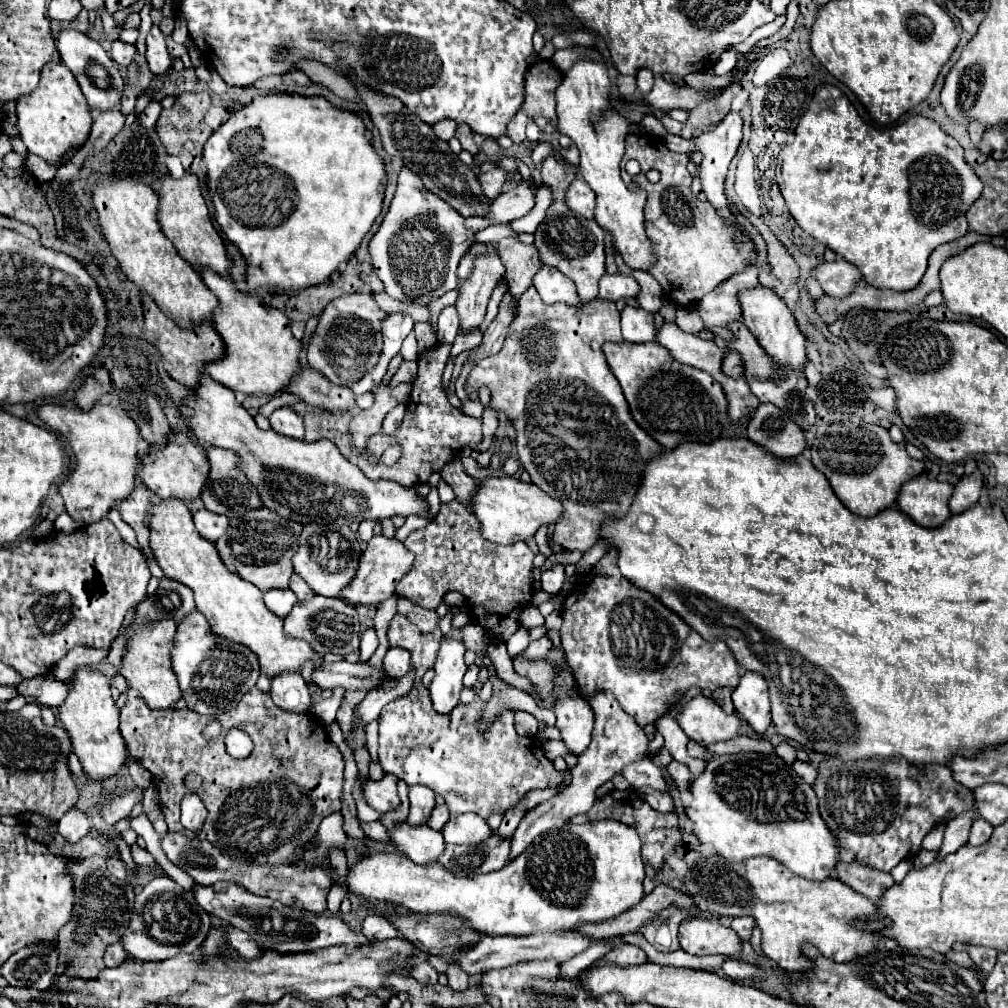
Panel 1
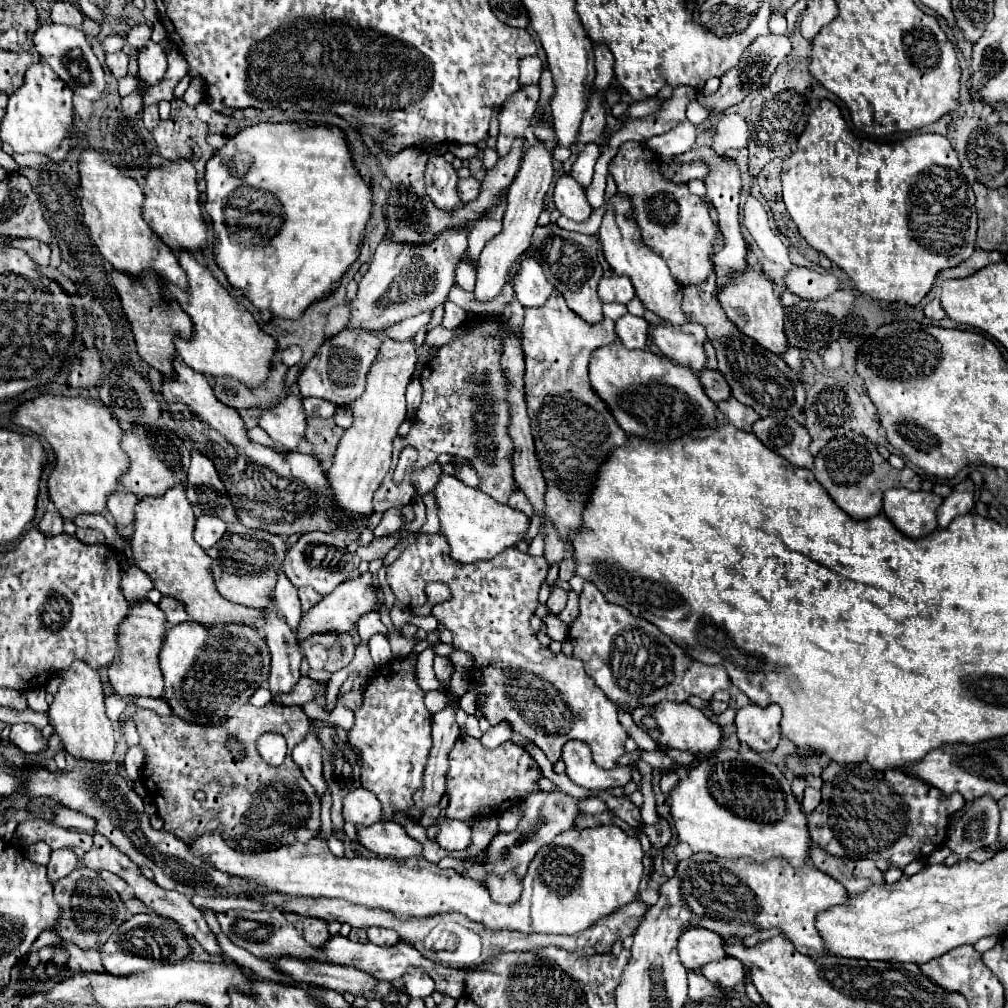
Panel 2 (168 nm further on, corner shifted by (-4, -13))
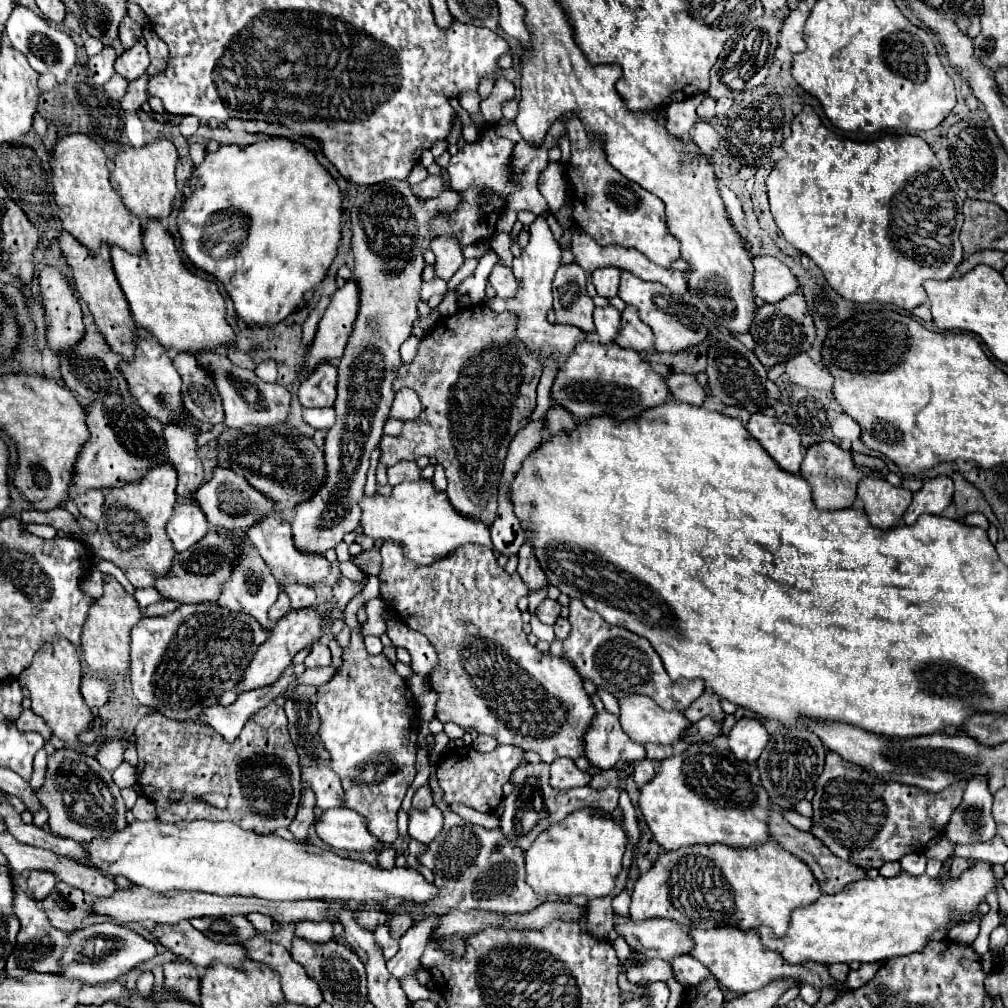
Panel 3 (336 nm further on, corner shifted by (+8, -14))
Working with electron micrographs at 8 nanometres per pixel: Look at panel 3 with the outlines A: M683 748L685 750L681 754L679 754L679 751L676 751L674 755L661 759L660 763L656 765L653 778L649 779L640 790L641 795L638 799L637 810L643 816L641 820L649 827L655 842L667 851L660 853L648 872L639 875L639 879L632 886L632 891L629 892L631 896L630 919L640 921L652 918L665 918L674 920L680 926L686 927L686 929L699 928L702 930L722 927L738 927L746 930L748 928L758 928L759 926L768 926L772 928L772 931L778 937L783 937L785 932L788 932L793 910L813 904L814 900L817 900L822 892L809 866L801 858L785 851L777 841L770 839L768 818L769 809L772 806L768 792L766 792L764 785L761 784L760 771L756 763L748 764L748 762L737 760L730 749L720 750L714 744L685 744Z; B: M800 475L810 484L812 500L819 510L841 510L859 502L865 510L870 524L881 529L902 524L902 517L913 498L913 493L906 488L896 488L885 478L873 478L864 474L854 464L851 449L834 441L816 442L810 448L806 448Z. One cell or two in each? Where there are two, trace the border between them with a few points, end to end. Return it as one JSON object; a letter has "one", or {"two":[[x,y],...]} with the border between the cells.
{"A":{"two":[[770,839],[749,846],[730,846],[719,842],[697,843],[667,851]]},"B":{"two":[[866,476],[856,485],[857,501]]}}

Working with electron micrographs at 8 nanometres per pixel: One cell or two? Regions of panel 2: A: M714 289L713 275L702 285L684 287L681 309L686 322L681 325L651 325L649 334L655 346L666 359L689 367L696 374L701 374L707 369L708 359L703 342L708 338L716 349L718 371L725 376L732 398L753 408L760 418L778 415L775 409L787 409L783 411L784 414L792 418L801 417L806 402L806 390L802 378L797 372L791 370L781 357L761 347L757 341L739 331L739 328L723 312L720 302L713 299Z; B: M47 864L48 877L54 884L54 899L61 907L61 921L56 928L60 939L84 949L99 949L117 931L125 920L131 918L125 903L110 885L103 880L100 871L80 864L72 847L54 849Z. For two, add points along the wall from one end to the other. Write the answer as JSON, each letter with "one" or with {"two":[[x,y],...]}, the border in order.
{"A":{"two":[[686,322],[699,323],[707,337]]},"B":{"two":[[80,864],[66,874],[53,883]]}}

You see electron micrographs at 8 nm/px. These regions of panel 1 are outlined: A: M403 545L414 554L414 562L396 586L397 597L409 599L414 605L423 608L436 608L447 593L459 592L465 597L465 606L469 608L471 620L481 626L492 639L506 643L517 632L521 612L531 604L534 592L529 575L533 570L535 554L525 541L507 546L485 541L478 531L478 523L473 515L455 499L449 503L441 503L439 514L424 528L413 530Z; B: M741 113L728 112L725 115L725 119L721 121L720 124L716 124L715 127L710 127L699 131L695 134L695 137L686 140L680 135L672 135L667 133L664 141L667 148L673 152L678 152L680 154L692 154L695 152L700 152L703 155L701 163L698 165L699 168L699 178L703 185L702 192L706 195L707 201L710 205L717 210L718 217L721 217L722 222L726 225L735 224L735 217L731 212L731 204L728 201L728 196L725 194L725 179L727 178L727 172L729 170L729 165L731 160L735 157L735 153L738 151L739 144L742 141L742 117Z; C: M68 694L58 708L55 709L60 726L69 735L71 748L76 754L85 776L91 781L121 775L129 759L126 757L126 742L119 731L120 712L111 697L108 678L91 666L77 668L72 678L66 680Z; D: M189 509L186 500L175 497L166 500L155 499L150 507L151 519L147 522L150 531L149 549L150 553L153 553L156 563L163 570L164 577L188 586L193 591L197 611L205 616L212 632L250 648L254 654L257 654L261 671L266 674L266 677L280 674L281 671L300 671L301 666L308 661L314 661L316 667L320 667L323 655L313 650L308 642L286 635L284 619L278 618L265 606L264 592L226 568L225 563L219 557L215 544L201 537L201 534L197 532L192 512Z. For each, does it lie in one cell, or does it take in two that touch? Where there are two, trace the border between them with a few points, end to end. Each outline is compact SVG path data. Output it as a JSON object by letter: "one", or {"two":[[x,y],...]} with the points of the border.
{"A":"one","B":"one","C":"one","D":"one"}

